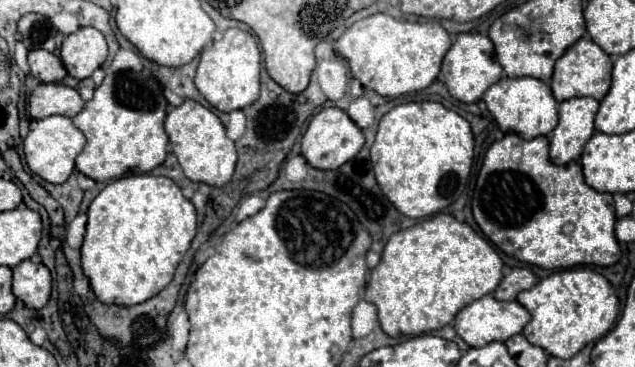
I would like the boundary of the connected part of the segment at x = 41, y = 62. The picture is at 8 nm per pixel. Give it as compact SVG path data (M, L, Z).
M45 49L29 51L29 67L31 75L43 83L59 83L67 77L67 69L63 67L61 59Z

